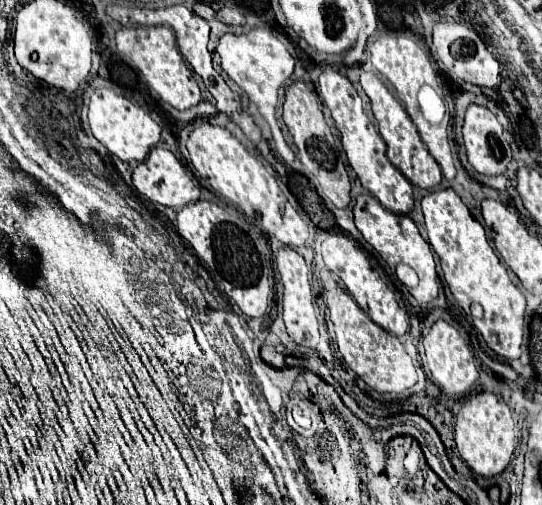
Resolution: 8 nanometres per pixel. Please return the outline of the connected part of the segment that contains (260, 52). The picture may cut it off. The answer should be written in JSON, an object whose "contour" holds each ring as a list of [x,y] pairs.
{"contour":[[[255,28],[247,34],[235,36],[235,34],[225,34],[219,40],[217,46],[217,54],[221,56],[221,66],[227,72],[227,76],[241,88],[247,92],[249,100],[257,106],[259,114],[269,122],[271,132],[273,132],[273,140],[275,140],[275,148],[277,148],[277,156],[283,164],[291,164],[293,162],[293,152],[287,146],[277,120],[275,120],[275,106],[277,106],[277,92],[281,88],[281,84],[293,74],[293,66],[295,60],[289,54],[289,50],[285,48],[285,44],[269,30],[269,28]]]}

